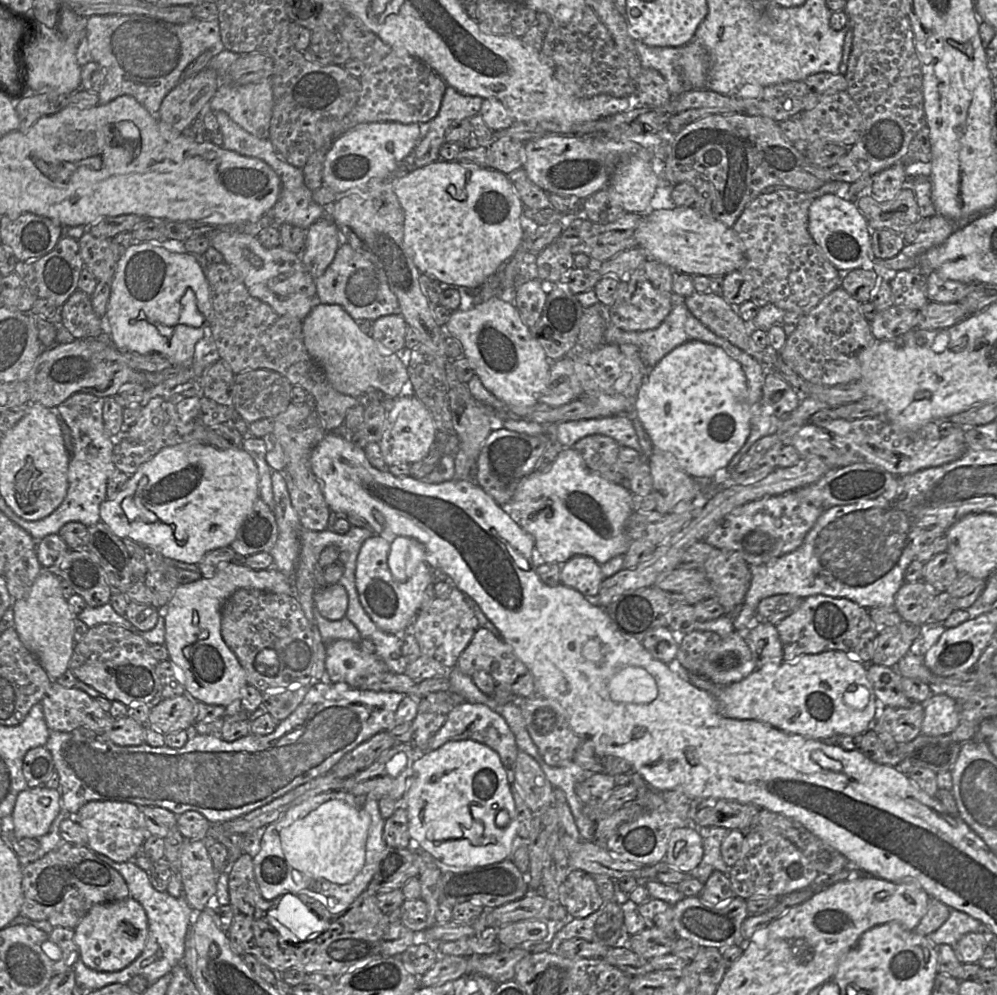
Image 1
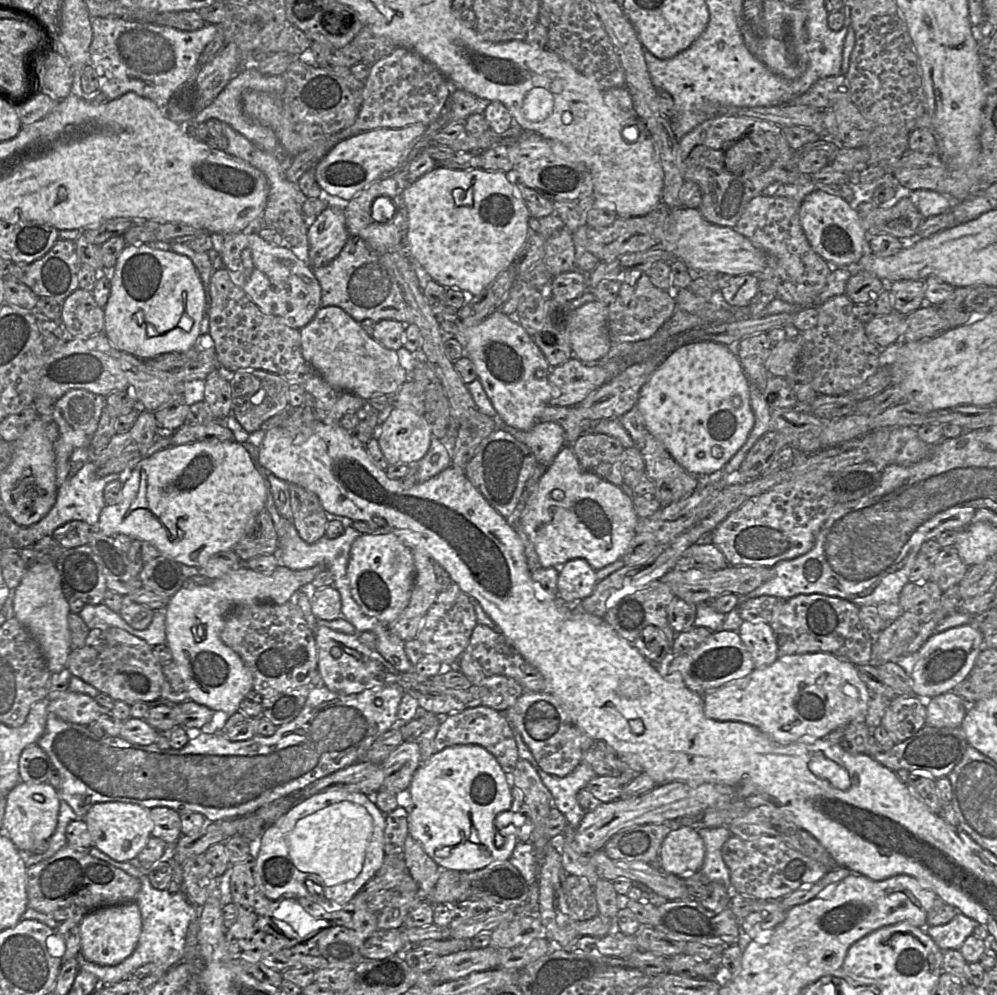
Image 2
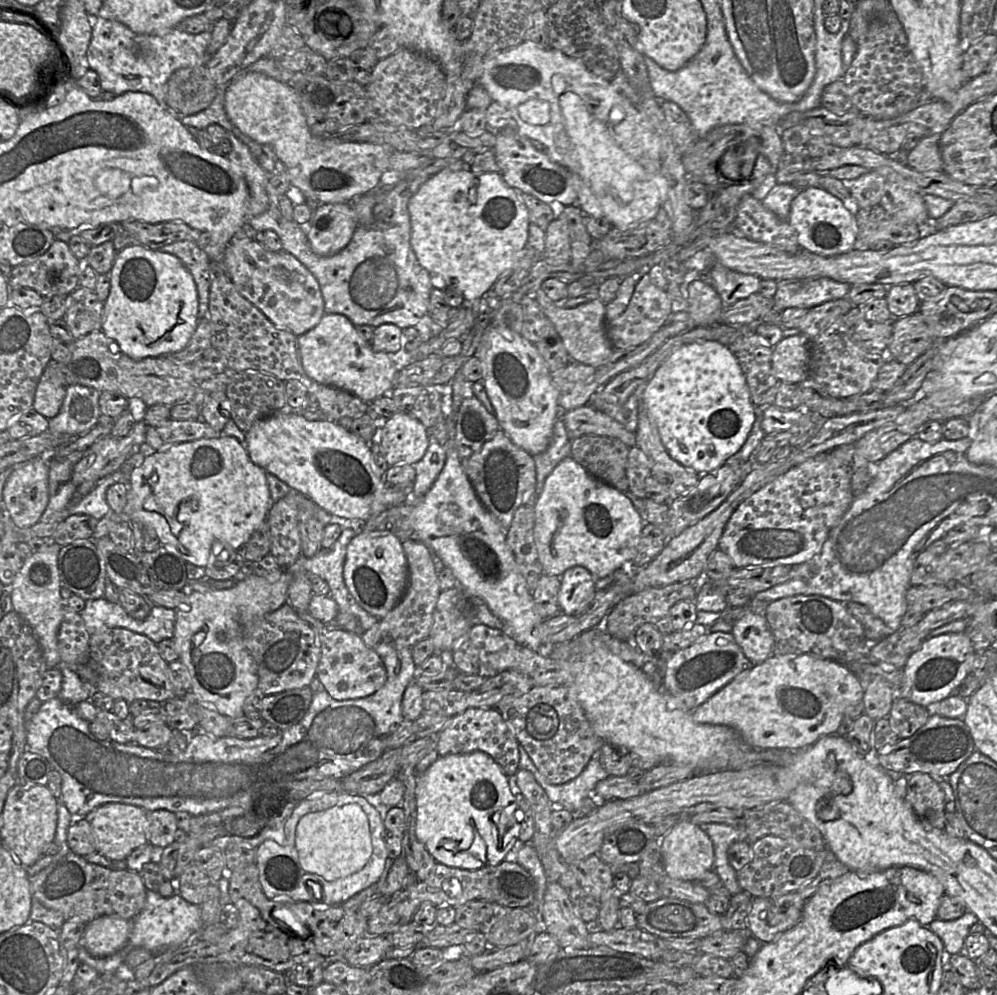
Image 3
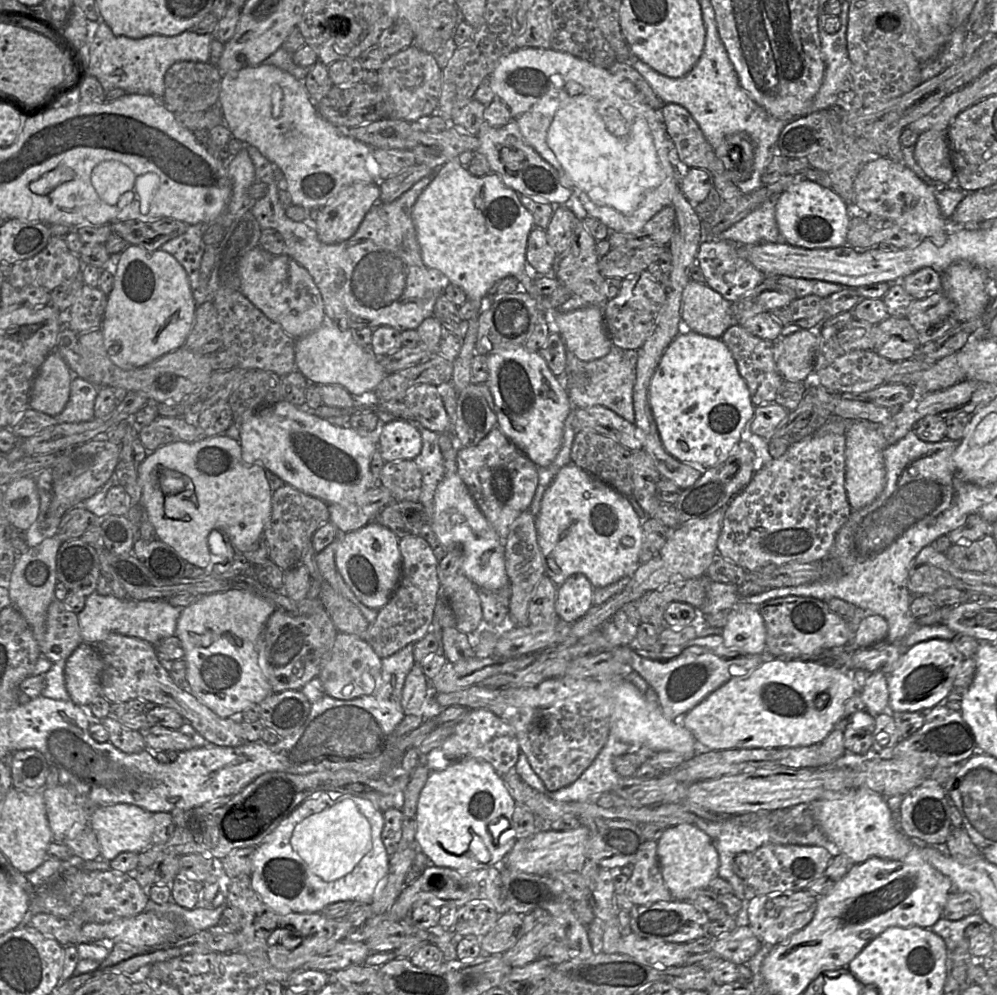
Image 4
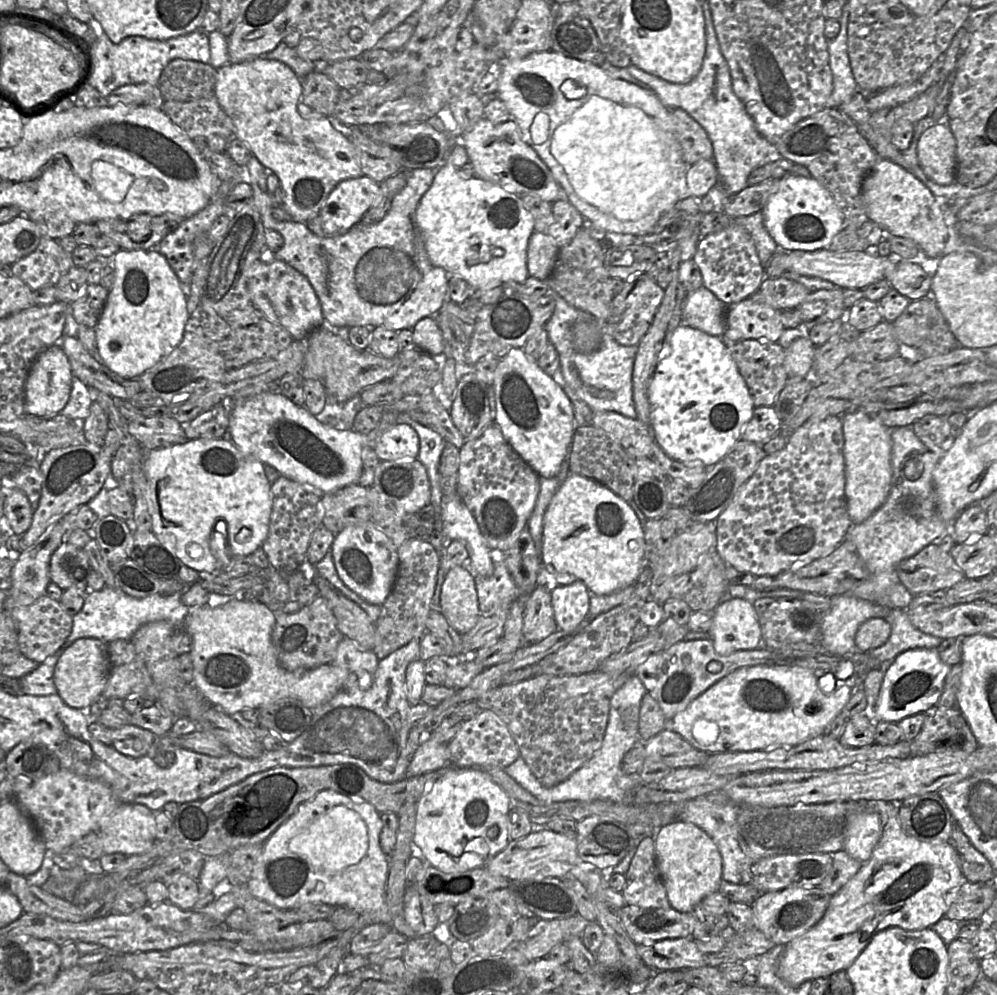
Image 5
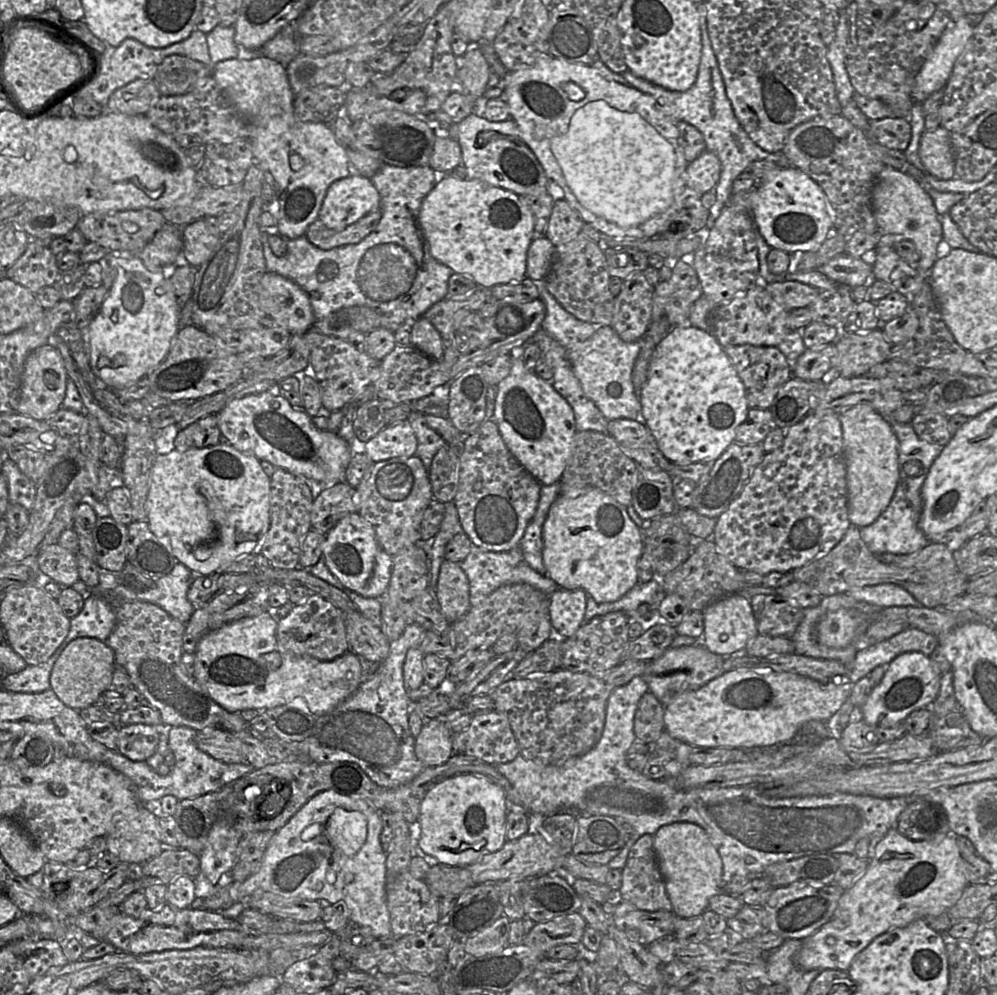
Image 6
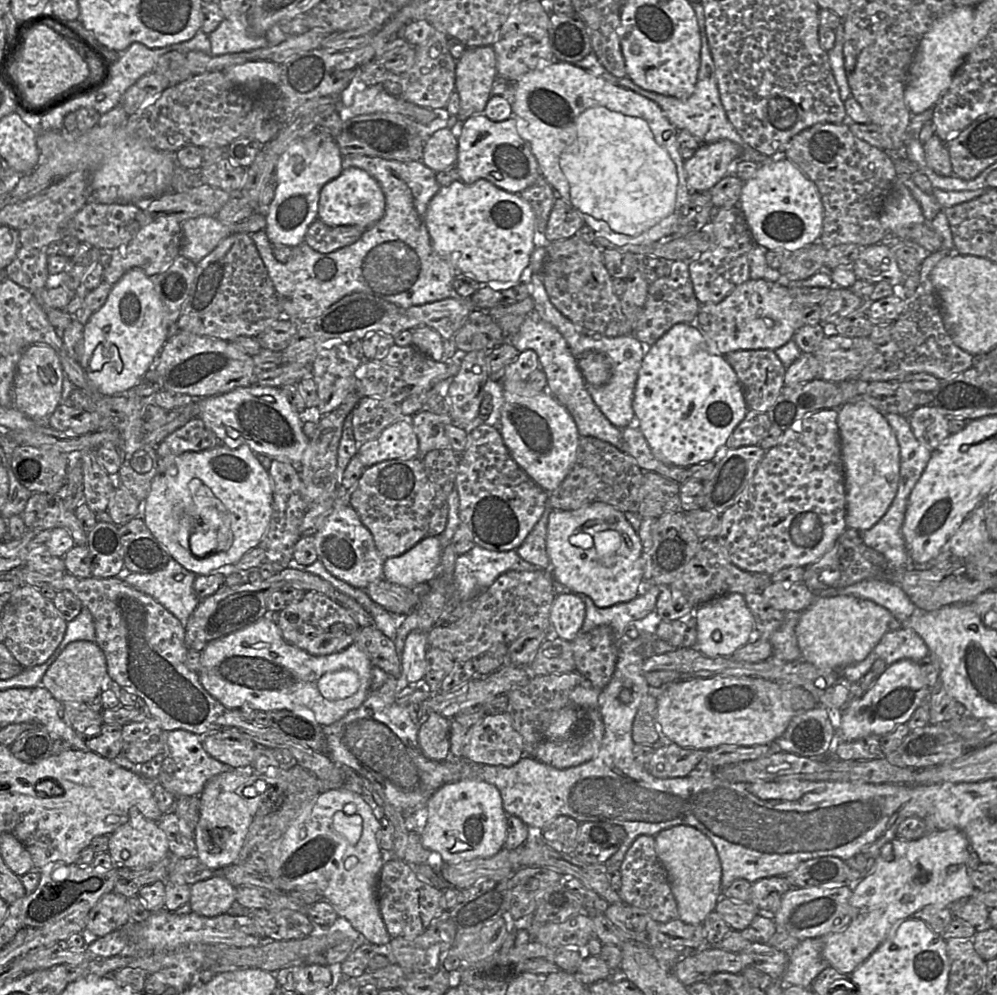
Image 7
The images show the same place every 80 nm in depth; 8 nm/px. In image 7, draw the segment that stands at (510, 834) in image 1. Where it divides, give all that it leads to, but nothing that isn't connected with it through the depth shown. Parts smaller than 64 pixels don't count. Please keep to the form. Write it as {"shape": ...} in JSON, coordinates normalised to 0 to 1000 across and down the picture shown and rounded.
{"shape":[[[473,783],[447,787],[430,802],[427,808],[428,827],[422,843],[426,852],[439,857],[445,868],[459,868],[476,862],[490,862],[505,851],[509,839],[509,817],[505,814],[501,794],[493,788]]]}

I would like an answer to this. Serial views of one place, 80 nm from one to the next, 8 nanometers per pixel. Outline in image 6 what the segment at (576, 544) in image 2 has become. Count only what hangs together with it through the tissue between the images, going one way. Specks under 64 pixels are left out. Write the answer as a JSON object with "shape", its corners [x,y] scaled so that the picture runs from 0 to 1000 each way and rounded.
{"shape":[[[587,490],[586,495],[577,501],[560,498],[551,512],[545,529],[545,564],[549,572],[549,578],[555,582],[561,591],[569,593],[585,592],[600,606],[616,605],[632,594],[640,585],[640,564],[646,553],[645,538],[643,532],[635,525],[629,516],[629,510],[619,505],[614,498],[601,490]]]}

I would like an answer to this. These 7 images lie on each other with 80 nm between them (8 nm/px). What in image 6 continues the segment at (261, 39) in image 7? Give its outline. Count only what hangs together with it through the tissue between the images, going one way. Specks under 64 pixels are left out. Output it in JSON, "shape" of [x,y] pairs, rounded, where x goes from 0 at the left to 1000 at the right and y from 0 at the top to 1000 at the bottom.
{"shape":[[[220,24],[207,35],[212,68],[221,61],[243,57],[244,49],[235,39],[235,26],[223,26]]]}

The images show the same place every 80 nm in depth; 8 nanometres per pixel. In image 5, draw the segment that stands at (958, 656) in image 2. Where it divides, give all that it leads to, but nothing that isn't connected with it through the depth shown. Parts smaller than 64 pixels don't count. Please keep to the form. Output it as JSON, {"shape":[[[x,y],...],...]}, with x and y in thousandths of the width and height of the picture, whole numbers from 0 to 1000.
{"shape":[[[913,652],[899,659],[890,667],[882,699],[876,712],[877,724],[901,727],[910,720],[935,715],[940,711],[953,672],[954,669],[943,662],[940,652]]]}

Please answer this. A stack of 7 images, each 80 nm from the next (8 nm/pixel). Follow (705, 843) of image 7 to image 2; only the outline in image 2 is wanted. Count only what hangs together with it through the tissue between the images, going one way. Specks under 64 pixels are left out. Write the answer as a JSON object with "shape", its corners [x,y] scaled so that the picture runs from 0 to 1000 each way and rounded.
{"shape":[[[693,831],[673,834],[664,846],[661,864],[663,872],[678,880],[691,880],[703,875],[707,849],[700,835]]]}

